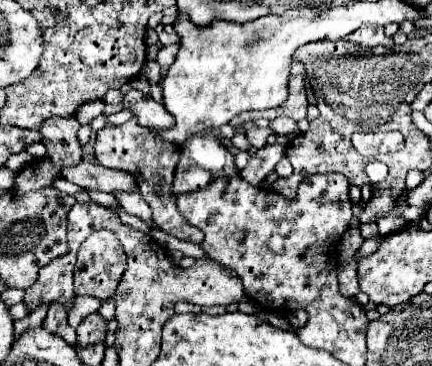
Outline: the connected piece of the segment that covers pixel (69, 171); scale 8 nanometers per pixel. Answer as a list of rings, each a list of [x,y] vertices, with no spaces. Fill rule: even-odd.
[[[81,161],[77,165],[69,165],[61,169],[61,177],[65,177],[67,181],[79,185],[81,189],[87,191],[133,191],[133,183],[135,177],[133,175],[125,175],[123,171],[113,171],[107,167],[101,167],[99,163],[91,163],[91,161]]]

